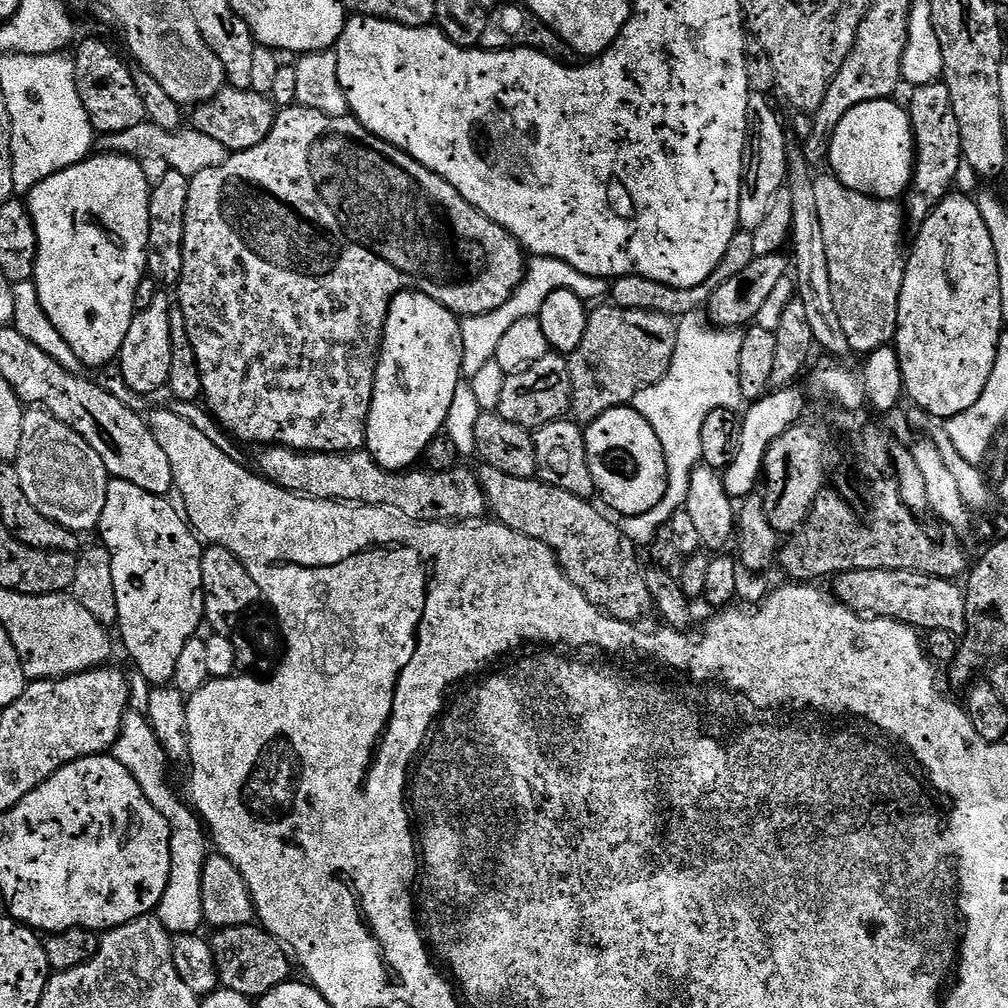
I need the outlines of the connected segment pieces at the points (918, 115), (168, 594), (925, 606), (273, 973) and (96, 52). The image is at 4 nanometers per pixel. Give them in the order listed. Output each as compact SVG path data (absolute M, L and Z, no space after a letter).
M942 82L918 84L911 89L912 101L907 101L908 117L912 119L912 138L916 142L916 159L912 165L912 179L902 197L906 216L919 226L953 191L952 183L962 169L962 138L958 118L950 102L950 90Z
M115 478L108 481L108 493L106 494L106 510L102 510L98 535L101 536L103 547L109 548L112 552L112 569L114 570L114 598L118 598L118 618L116 624L120 628L120 640L124 643L126 651L132 655L132 660L136 663L136 668L149 680L152 686L168 686L172 684L174 678L174 666L178 666L178 658L182 650L186 647L186 642L190 642L197 635L196 632L205 623L204 619L204 587L202 586L202 558L204 548L202 541L195 532L192 531L191 524L182 515L181 509L171 504L171 499L155 496L142 486L134 486L134 482L126 482Z
M854 570L835 577L831 584L833 588L831 591L834 593L835 599L857 614L867 614L872 618L898 620L924 634L927 632L949 632L950 635L956 636L955 638L960 638L968 631L964 588L961 585L956 585L959 583L955 579L944 580L940 576L927 576L906 570Z
M259 923L222 928L215 935L216 937L211 937L210 943L214 950L214 962L218 966L221 988L229 988L234 990L234 994L249 998L259 998L278 985L289 983L291 976L288 975L291 974L292 968L294 972L290 953Z
M82 41L80 49L74 55L74 63L78 94L97 133L121 132L145 123L142 94L138 94L138 86L134 86L132 68L124 65L123 58L106 41Z

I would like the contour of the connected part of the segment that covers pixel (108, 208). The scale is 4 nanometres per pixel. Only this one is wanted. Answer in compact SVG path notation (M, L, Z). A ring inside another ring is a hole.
M117 152L107 154L89 155L87 160L78 162L34 186L32 191L27 193L26 203L28 212L32 216L32 221L36 227L36 237L38 238L38 254L36 255L36 274L34 283L36 285L38 302L42 310L49 316L54 329L62 338L69 343L71 350L80 359L81 365L87 368L100 368L103 364L108 364L117 359L122 350L122 342L126 342L126 330L130 330L130 322L136 315L136 291L142 281L146 279L148 271L148 235L150 234L150 194L151 187L144 173L144 165L135 156L119 156Z

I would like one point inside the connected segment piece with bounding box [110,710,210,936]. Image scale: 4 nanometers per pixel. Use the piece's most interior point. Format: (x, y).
(137, 747)

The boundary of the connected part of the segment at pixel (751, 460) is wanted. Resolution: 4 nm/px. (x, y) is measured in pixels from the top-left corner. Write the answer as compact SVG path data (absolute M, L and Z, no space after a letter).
M793 386L784 389L775 389L757 401L753 401L748 412L743 413L740 426L738 455L734 462L723 471L726 492L733 500L744 500L753 495L759 487L762 475L765 454L769 446L777 438L781 437L793 425L803 419L806 408L806 398Z

